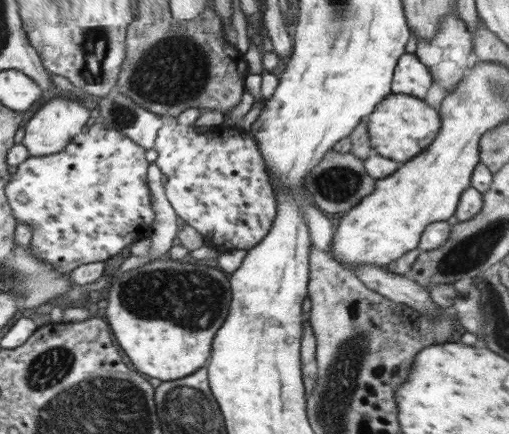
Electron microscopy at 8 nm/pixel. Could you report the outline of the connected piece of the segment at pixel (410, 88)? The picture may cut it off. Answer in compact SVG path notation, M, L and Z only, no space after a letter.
M404 53L398 59L391 80L391 93L403 93L412 97L426 97L426 91L432 80L430 70L415 56Z

